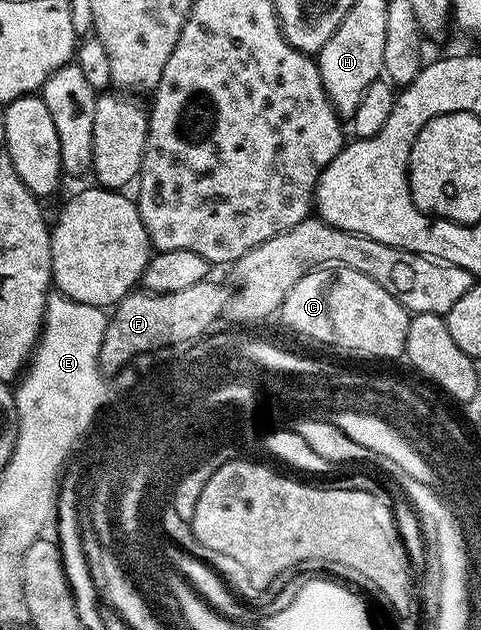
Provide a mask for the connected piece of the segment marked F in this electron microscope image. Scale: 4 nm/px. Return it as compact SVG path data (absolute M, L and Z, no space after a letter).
M213 280L191 284L191 288L183 288L183 292L137 293L126 294L112 307L102 340L105 350L109 350L109 346L129 346L129 354L138 358L139 355L148 354L158 348L188 344L214 329L213 321L220 316L221 309L225 306L225 290L216 286Z

